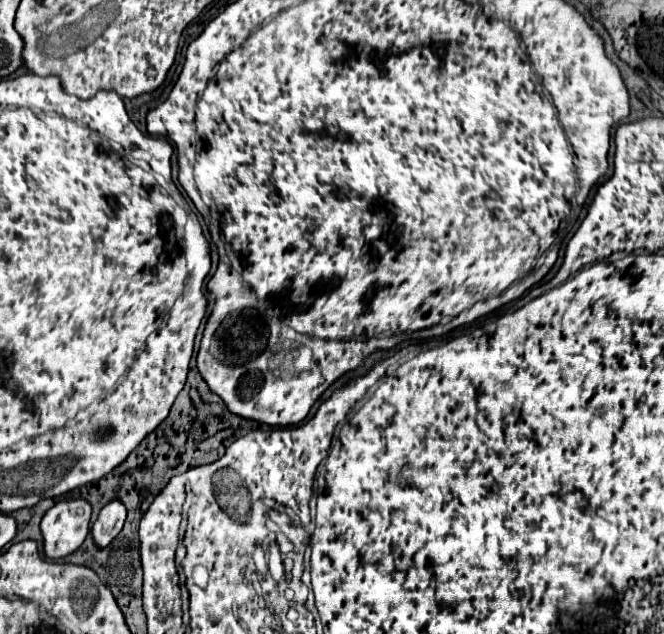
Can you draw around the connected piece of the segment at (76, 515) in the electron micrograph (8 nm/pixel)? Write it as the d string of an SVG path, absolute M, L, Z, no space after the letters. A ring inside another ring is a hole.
M83 498L61 500L41 520L47 558L65 558L77 550L89 534L91 504Z

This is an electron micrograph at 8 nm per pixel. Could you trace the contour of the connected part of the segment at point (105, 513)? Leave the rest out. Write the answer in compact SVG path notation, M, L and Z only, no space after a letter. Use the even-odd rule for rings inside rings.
M111 500L107 506L101 508L99 518L93 524L93 538L97 546L105 548L111 544L111 540L121 532L123 522L125 522L125 504L121 500Z

